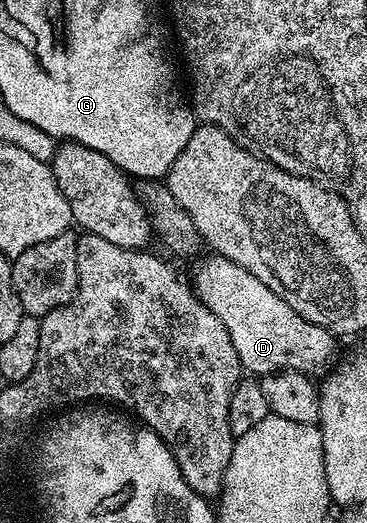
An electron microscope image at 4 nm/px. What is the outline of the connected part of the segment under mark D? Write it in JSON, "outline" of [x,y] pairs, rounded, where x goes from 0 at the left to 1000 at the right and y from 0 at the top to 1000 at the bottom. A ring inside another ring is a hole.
{"outline":[[[572,488],[564,499],[548,499],[537,501],[542,507],[529,514],[523,551],[556,587],[567,587],[567,595],[578,595],[578,602],[610,618],[610,633],[621,633],[632,663],[643,663],[673,715],[787,709],[858,717],[902,704],[913,639],[807,602],[807,595],[796,595],[796,587],[785,587],[785,579],[774,579],[752,556],[719,549],[698,526],[665,518],[665,511],[632,503],[632,495]]]}

